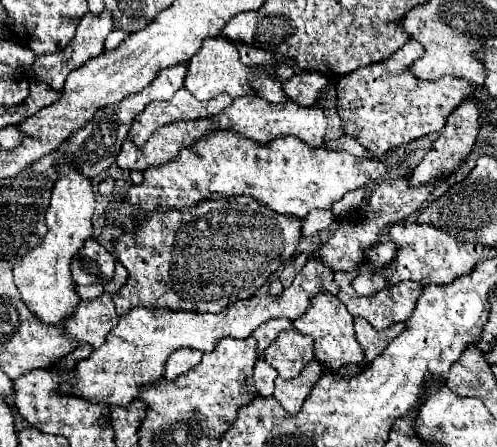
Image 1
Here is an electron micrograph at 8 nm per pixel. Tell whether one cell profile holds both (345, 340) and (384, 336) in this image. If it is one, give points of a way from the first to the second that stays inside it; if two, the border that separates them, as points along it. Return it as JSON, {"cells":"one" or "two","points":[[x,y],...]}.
{"cells":"two","points":[[353,317],[353,325],[356,338],[359,340],[360,346],[362,346],[363,348],[364,356],[366,357],[366,360],[369,363]]}

